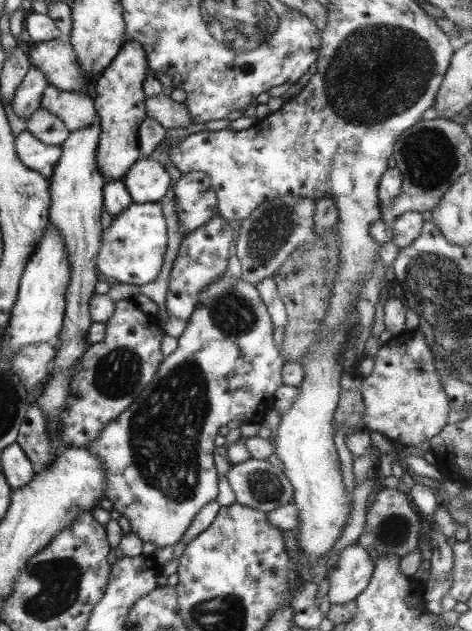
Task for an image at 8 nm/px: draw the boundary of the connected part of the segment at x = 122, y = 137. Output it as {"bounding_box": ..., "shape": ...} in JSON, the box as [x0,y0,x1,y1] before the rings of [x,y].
{"bounding_box":[93,37,148,182],"shape":[[[124,37],[124,43],[116,56],[105,66],[96,78],[93,90],[93,105],[98,115],[100,134],[96,148],[96,168],[105,182],[118,180],[128,172],[132,163],[140,156],[137,141],[139,124],[147,117],[144,108],[142,81],[148,74],[144,50],[138,42]]]}

